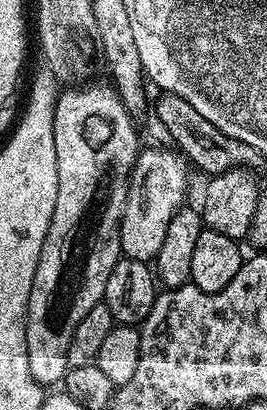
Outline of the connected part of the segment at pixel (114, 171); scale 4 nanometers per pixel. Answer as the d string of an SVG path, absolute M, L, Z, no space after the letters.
M91 84L88 88L66 88L59 93L55 103L53 118L53 146L57 146L57 206L53 206L53 218L49 222L49 230L45 234L45 242L41 246L41 258L37 262L37 274L33 274L33 286L29 290L27 303L27 353L29 354L29 374L37 383L50 386L62 385L67 375L67 359L69 358L69 341L73 338L73 330L81 323L81 318L93 310L103 299L105 282L109 282L109 274L113 274L113 266L121 259L121 214L125 214L125 202L131 185L131 172L135 169L135 159L141 151L139 132L135 129L132 113L127 111L122 98L114 87L103 84Z

